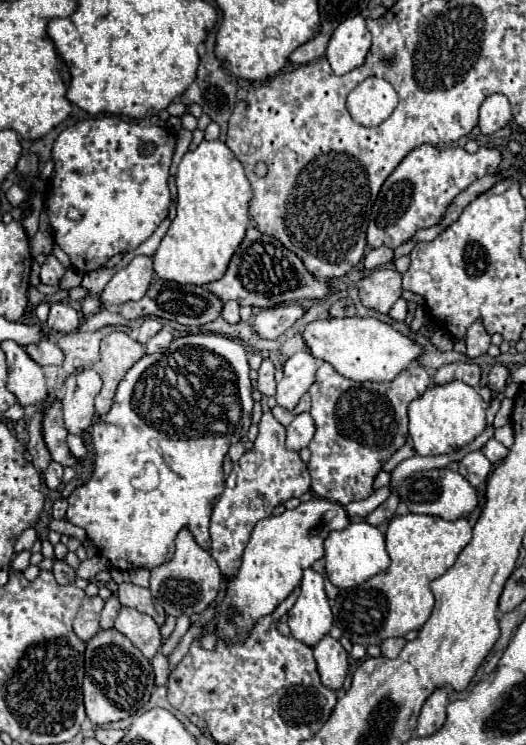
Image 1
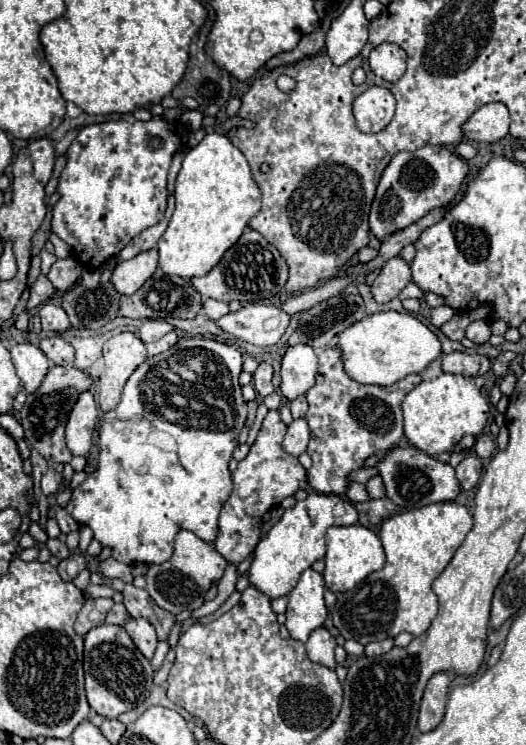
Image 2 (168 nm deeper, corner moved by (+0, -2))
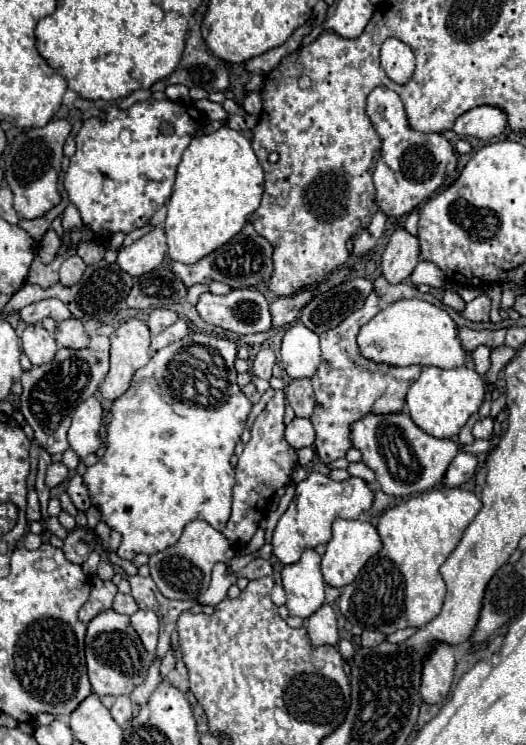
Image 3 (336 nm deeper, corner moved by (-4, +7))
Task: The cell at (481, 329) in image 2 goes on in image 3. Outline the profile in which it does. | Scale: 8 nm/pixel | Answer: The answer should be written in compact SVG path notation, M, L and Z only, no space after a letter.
M486 294L474 298L464 306L464 310L458 312L462 318L472 322L490 322L490 298Z

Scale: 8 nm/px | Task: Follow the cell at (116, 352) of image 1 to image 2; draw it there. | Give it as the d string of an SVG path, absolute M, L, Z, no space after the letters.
M130 331L110 337L104 345L104 371L98 379L98 405L112 411L122 397L124 383L146 361L146 345Z

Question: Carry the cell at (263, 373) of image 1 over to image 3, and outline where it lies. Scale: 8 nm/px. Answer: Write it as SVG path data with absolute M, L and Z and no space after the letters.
M262 348L256 354L256 358L252 360L252 372L262 380L270 380L274 364L276 364L276 354L272 350L268 350L268 348Z

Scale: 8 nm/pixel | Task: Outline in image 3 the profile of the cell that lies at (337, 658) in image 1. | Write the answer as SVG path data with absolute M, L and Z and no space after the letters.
M324 604L316 614L308 618L308 634L314 646L336 646L338 644L338 628L334 610Z

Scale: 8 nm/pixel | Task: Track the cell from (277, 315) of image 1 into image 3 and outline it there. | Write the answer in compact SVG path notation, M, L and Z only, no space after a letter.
M256 288L232 290L226 296L204 294L196 304L204 322L236 334L258 334L272 328L270 304Z

